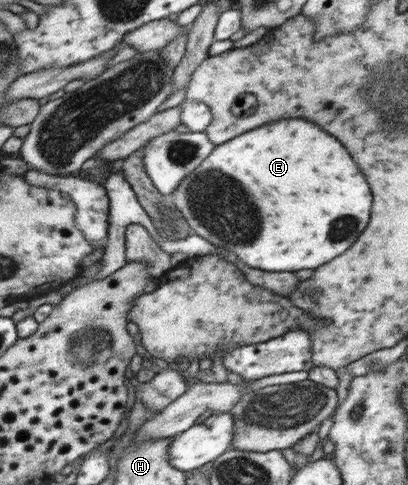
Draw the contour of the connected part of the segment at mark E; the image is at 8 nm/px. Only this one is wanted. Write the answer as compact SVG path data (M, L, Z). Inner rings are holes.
M278 119L278 121L272 121L272 123L264 123L264 127L256 127L252 131L240 133L236 139L228 139L228 143L215 146L215 149L208 154L208 157L204 158L200 166L196 167L176 187L174 194L168 198L168 201L185 219L193 234L212 244L217 252L228 257L236 255L242 263L257 270L295 272L300 269L314 269L314 267L338 257L344 249L348 249L348 245L352 245L352 241L358 237L358 233L368 223L368 211L370 211L370 205L372 205L372 195L370 195L370 189L368 189L364 175L360 173L360 169L356 167L352 157L346 153L346 149L334 137L330 137L318 125L304 121L304 119Z

